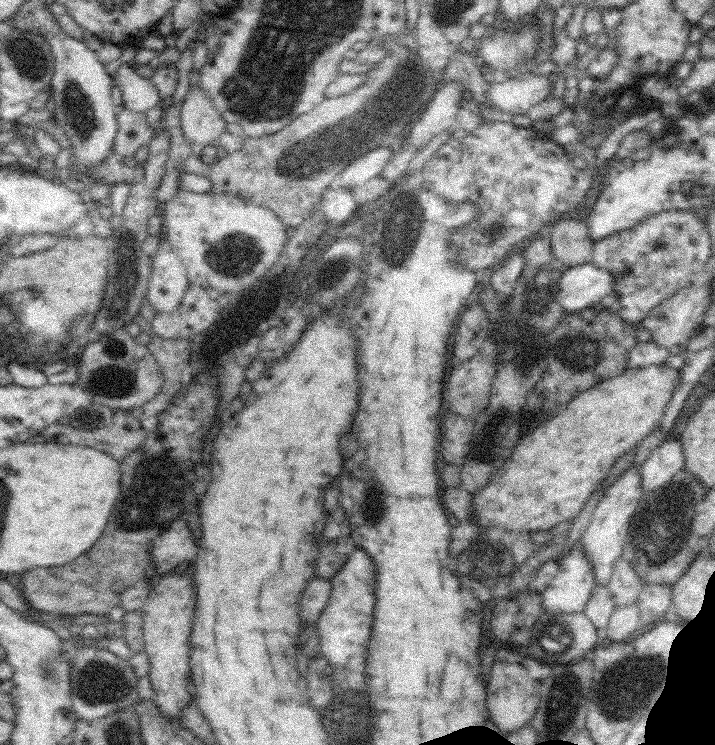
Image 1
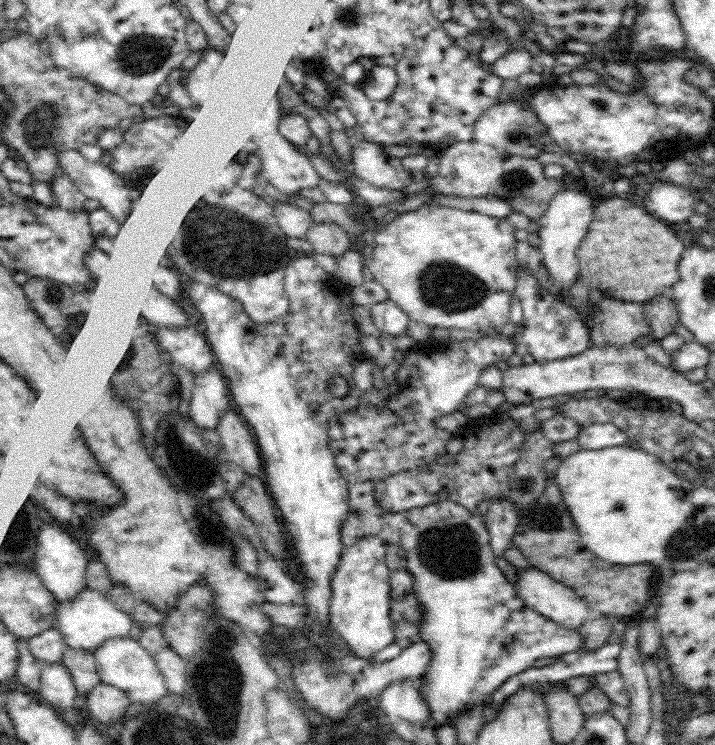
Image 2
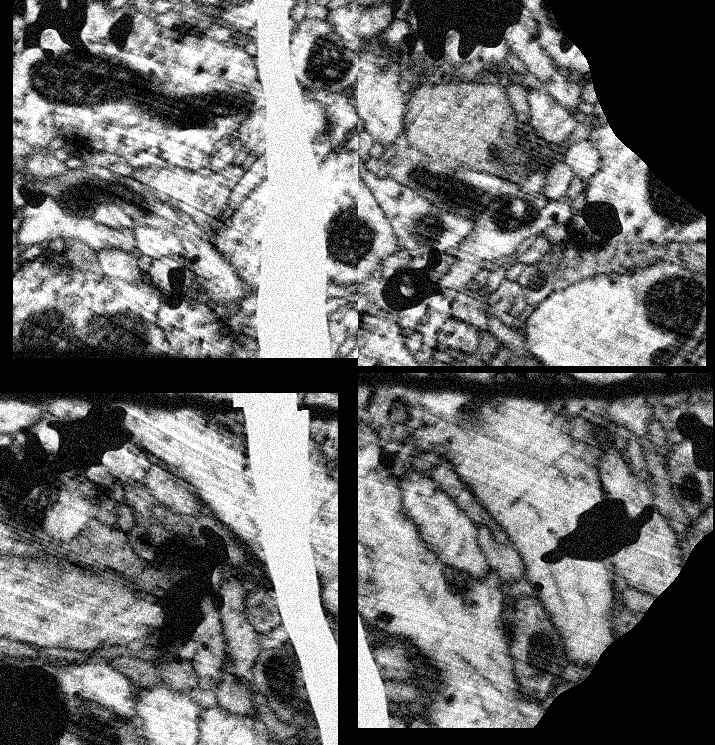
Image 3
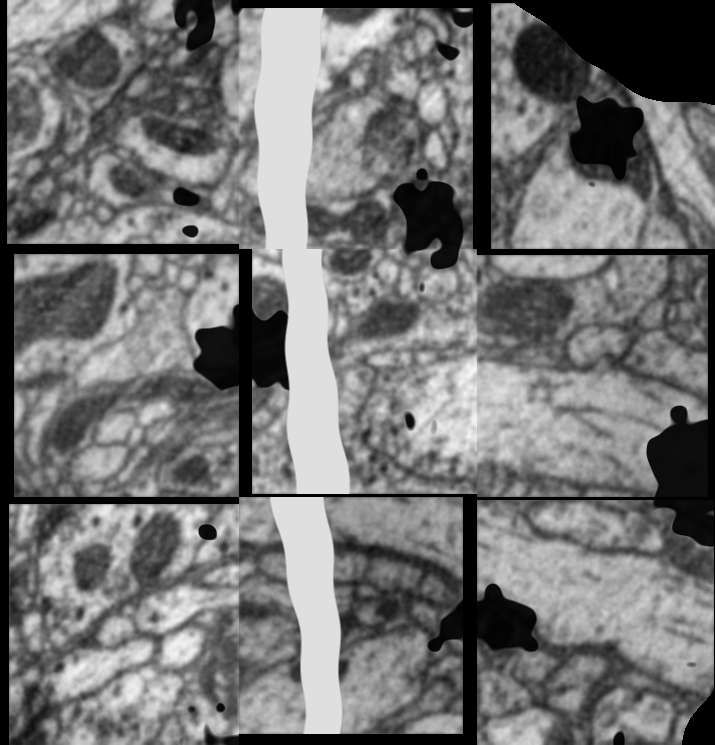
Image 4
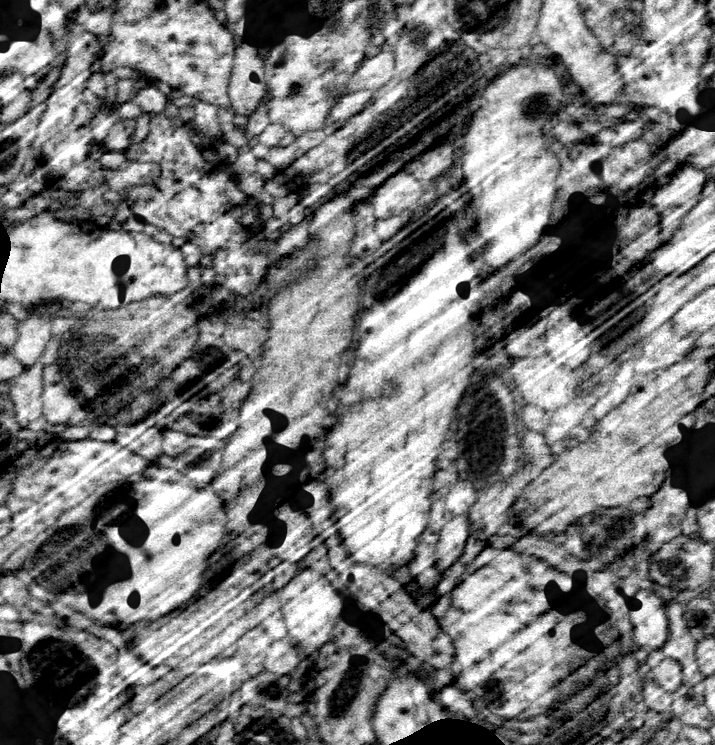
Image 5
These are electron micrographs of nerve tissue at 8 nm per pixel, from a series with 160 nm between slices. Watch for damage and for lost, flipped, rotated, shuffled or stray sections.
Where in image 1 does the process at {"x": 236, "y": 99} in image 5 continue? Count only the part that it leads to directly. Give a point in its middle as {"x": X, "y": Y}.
{"x": 200, "y": 124}

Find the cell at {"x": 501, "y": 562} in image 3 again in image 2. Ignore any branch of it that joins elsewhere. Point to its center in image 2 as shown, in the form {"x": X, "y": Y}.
{"x": 402, "y": 698}

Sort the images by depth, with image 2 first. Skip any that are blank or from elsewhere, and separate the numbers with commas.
2, 3, 4, 1, 5

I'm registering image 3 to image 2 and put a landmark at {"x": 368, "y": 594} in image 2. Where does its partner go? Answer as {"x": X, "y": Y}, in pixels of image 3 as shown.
{"x": 438, "y": 502}

